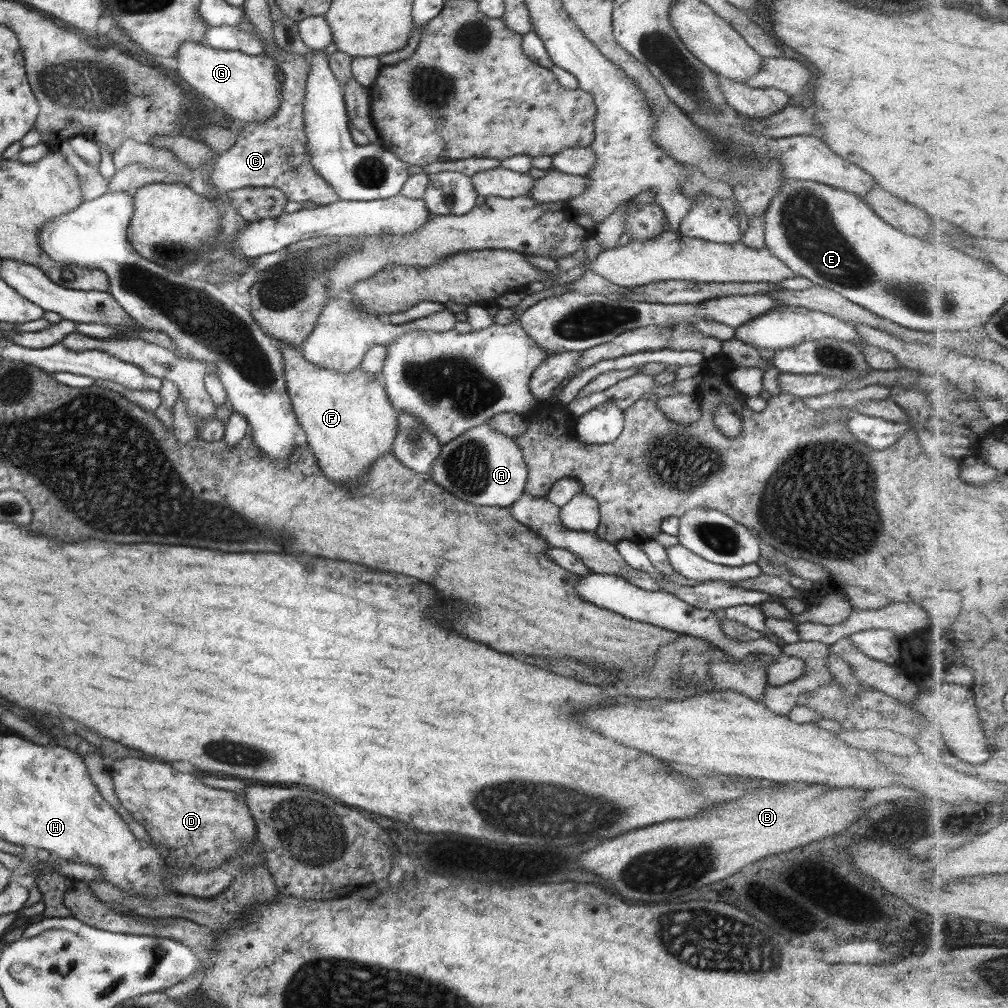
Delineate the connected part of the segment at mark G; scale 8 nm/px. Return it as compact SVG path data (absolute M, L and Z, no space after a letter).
M184 42L175 59L177 74L233 120L241 120L243 124L263 122L278 109L282 81L275 77L276 62L265 54L247 55L238 50L219 50L203 43Z

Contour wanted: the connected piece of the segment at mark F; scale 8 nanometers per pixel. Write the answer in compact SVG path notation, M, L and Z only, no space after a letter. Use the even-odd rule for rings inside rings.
M277 344L281 353L282 371L285 379L285 390L291 400L291 409L296 422L301 426L306 436L306 444L311 449L321 472L330 480L356 487L362 483L362 476L367 467L379 456L391 453L391 445L396 431L396 411L389 403L382 376L372 375L359 366L349 372L340 373L333 369L320 367L304 359L299 346Z

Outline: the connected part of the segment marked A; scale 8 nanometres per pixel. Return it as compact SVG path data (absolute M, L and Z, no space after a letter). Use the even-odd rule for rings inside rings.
M481 423L442 445L429 476L449 494L477 506L507 508L524 492L528 468L512 437Z

